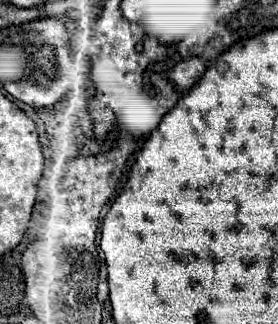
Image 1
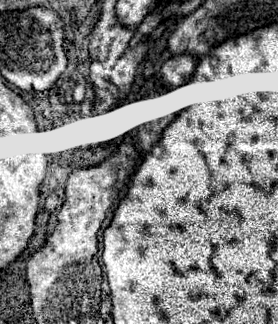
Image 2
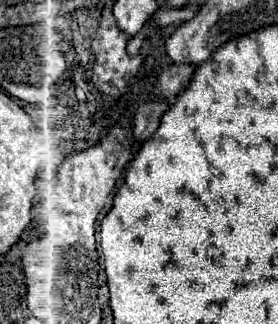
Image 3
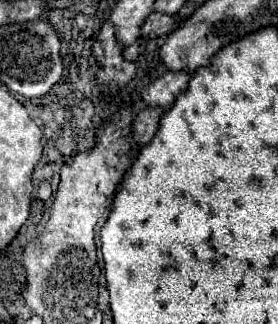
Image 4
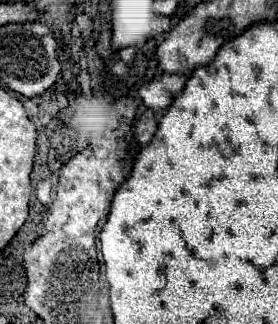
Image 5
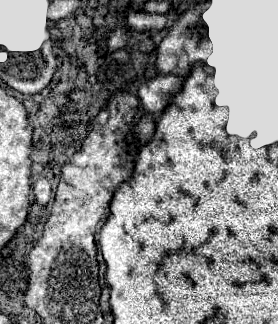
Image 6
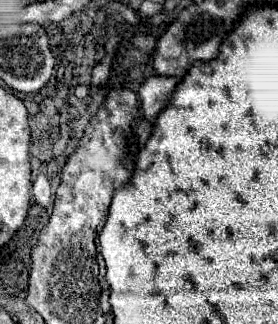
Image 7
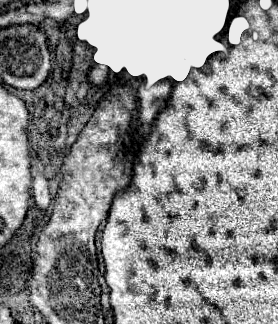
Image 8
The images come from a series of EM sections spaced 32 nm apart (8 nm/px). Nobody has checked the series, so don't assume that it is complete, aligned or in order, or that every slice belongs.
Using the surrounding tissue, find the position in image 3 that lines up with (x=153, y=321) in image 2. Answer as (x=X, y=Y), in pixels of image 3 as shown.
(x=150, y=308)

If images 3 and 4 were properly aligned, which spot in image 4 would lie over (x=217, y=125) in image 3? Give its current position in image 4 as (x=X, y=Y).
(x=217, y=129)

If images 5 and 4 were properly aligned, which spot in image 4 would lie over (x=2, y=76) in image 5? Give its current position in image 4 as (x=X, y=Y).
(x=2, y=76)

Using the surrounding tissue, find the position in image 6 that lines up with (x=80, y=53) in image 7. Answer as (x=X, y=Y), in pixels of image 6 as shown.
(x=80, y=53)

